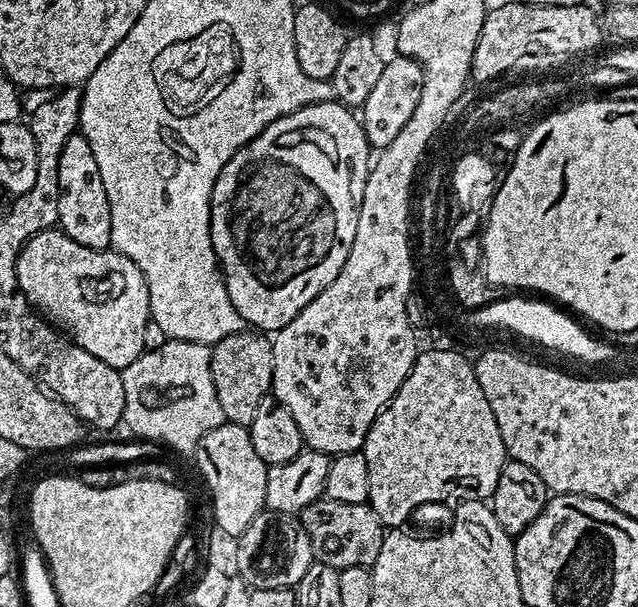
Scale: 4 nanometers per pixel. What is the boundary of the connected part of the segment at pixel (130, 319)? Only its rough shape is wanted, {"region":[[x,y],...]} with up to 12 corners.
{"region":[[113,249],[81,251],[89,287],[59,329],[121,371],[146,350],[150,289]]}

